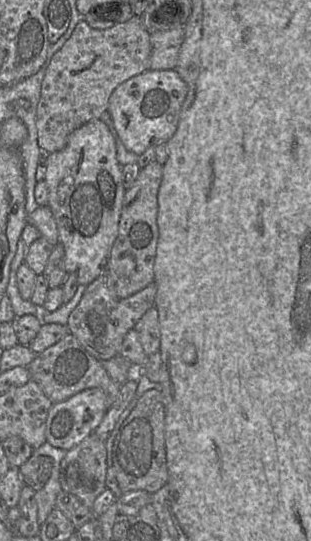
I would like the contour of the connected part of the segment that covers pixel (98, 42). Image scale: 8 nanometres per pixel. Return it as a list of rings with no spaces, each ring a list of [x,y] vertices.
[[[132,16],[124,23],[118,23],[115,26],[107,29],[94,29],[85,20],[81,20],[75,27],[71,37],[66,41],[63,47],[58,50],[52,57],[49,66],[46,69],[44,79],[41,84],[41,96],[37,105],[36,127],[38,131],[38,144],[42,151],[47,153],[54,153],[65,148],[69,135],[88,123],[93,119],[100,118],[101,115],[107,111],[109,105],[109,98],[115,88],[127,81],[128,79],[145,72],[149,68],[149,61],[151,56],[150,32],[145,29],[139,16]]]

